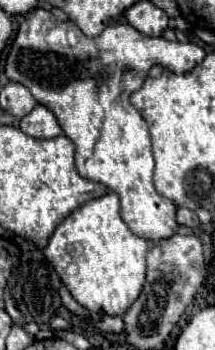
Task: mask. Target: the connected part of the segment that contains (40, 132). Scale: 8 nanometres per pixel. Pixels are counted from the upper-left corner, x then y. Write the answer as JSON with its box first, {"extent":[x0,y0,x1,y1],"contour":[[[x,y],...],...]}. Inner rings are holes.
{"extent":[21,105,63,139],"contour":[[[37,105],[29,115],[21,119],[21,131],[37,139],[53,139],[63,133],[55,115],[43,105]]]}

